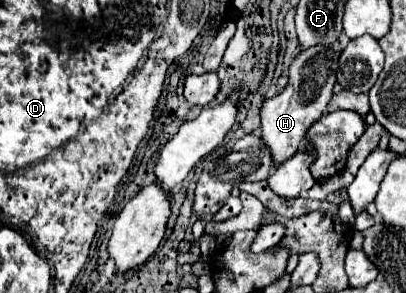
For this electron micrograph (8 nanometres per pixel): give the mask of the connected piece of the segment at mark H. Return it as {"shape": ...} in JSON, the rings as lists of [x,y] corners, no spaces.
{"shape":[[[313,47],[301,51],[289,67],[289,83],[281,95],[265,99],[261,105],[261,139],[271,151],[275,167],[285,163],[293,153],[299,151],[301,141],[307,135],[307,129],[327,111],[327,103],[333,95],[337,71],[337,55],[325,55],[325,49]]]}

